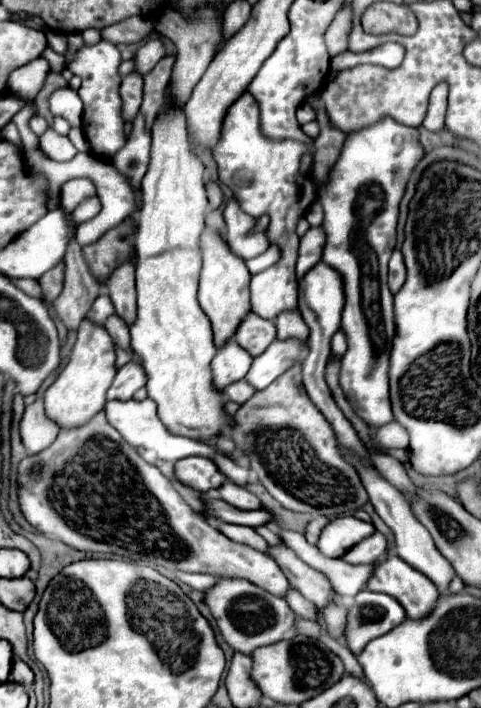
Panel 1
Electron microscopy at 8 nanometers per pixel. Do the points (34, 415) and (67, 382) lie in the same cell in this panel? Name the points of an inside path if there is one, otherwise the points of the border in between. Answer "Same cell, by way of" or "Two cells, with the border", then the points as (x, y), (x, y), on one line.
Two cells, with the border (59, 375), (54, 383), (48, 387), (43, 398), (45, 401), (46, 417), (53, 424), (56, 424), (57, 428), (61, 428), (61, 430)

